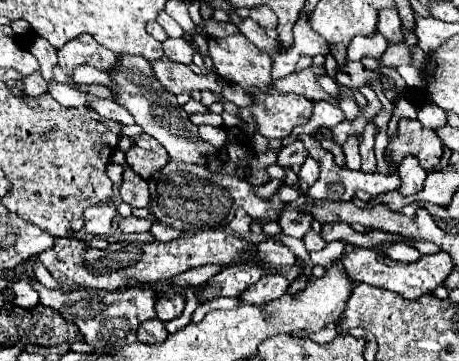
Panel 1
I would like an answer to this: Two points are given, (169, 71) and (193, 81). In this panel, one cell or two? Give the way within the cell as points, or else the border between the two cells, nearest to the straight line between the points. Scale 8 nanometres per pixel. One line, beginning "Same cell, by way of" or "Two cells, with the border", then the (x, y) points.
Same cell, by way of (181, 72)

